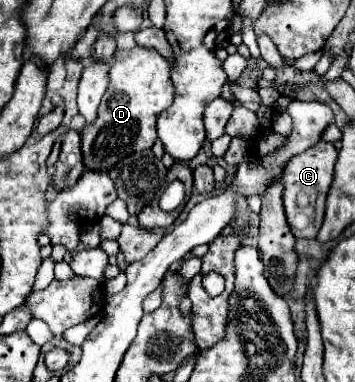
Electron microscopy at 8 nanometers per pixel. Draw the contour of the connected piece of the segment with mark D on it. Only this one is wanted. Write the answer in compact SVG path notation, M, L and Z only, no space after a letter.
M134 46L130 50L118 50L114 54L110 72L108 72L108 90L98 108L98 118L96 118L96 122L92 122L92 126L86 126L82 130L84 166L88 166L90 170L108 170L110 166L120 162L120 158L124 158L136 150L152 148L152 144L156 140L156 120L174 102L174 86L170 80L170 72L172 72L170 62L154 48Z

